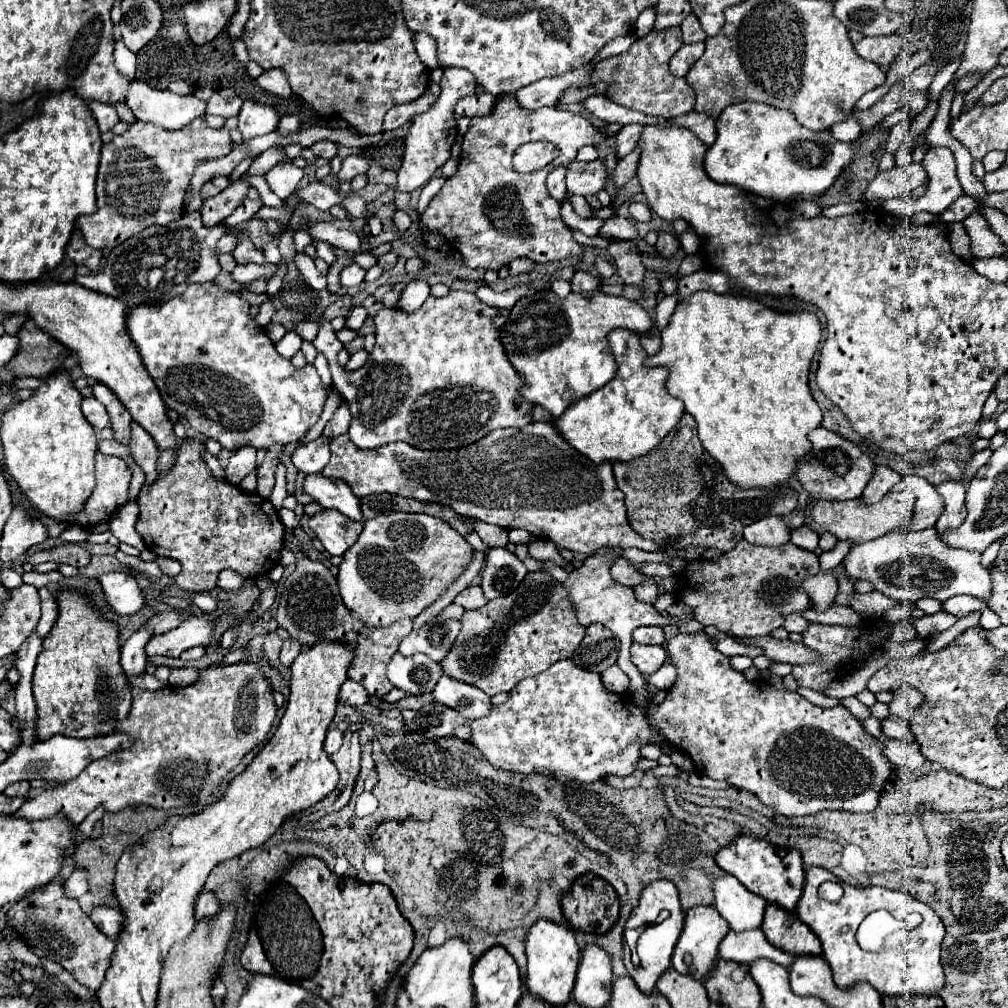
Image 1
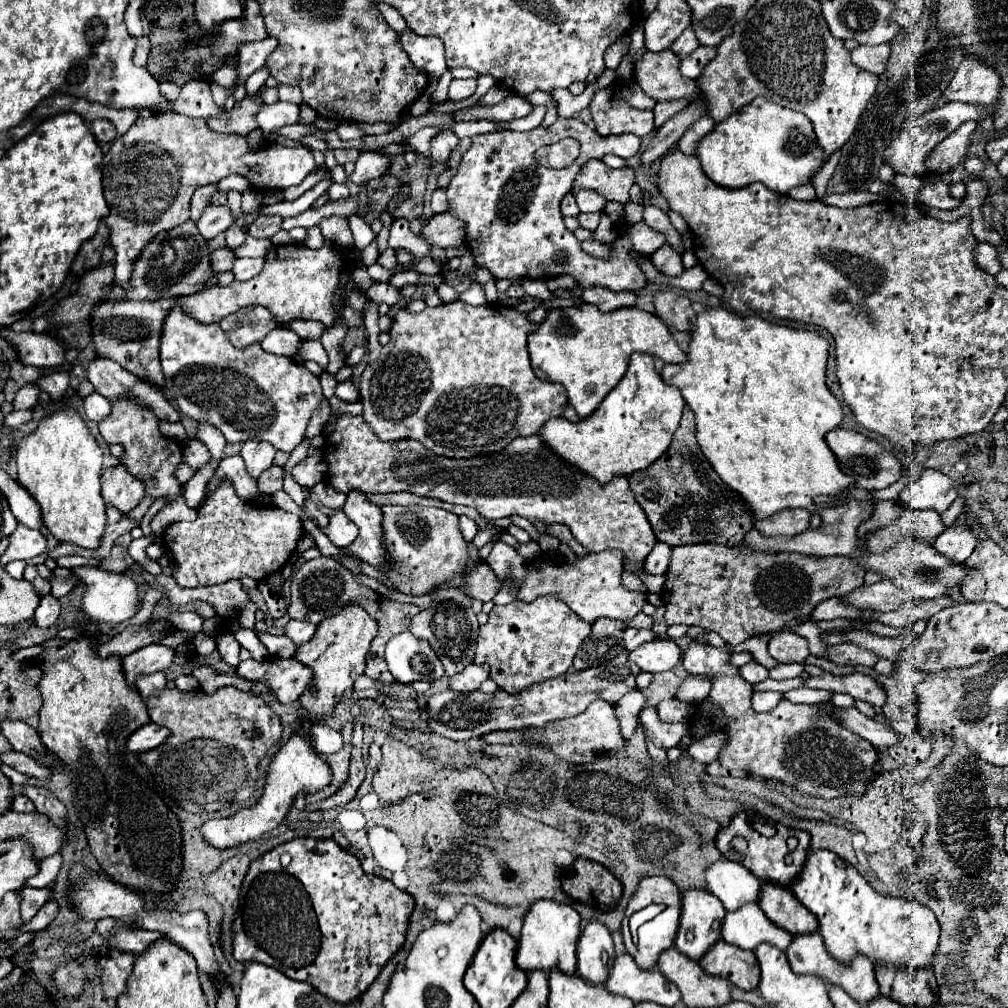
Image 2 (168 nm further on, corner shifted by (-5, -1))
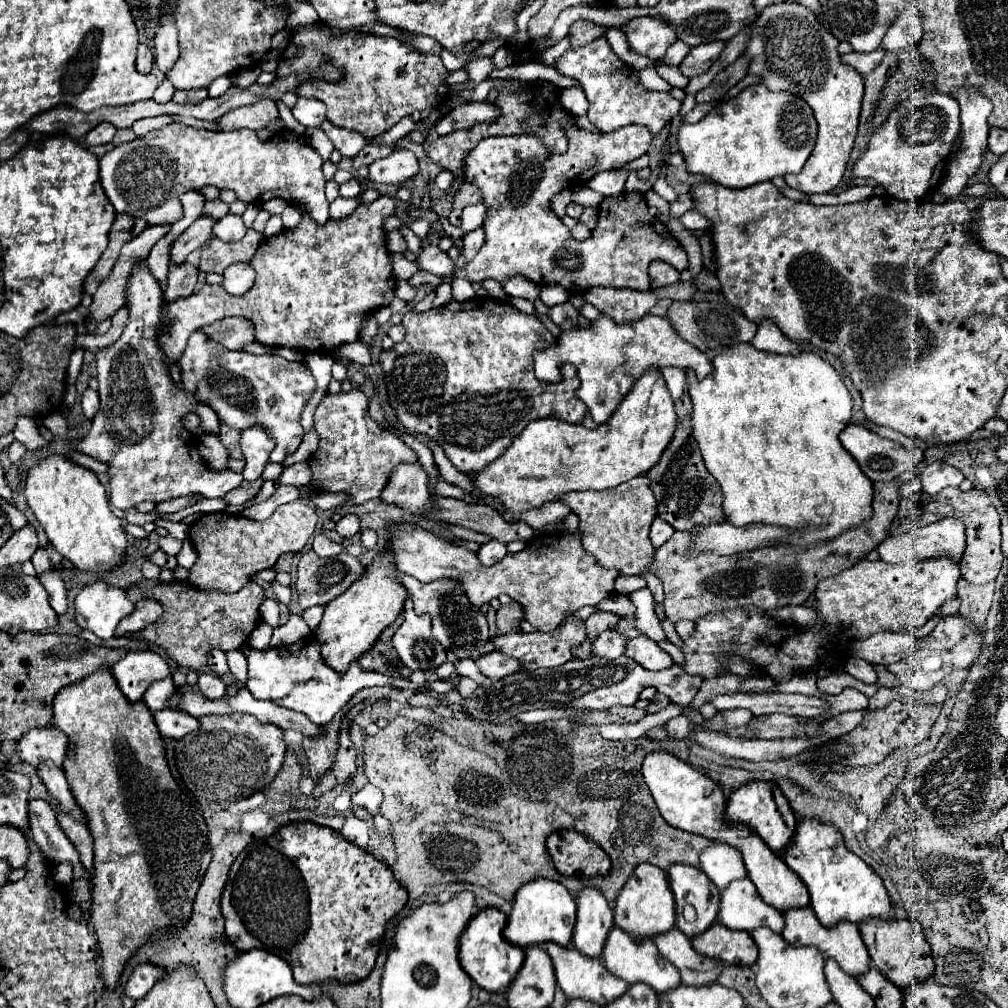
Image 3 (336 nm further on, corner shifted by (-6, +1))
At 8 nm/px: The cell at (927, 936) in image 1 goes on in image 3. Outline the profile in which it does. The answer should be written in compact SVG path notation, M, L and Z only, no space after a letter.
M799 819L791 845L783 851L783 861L807 885L811 907L819 921L833 927L839 921L861 923L871 917L897 917L881 877L843 843L843 835L831 823L819 819Z

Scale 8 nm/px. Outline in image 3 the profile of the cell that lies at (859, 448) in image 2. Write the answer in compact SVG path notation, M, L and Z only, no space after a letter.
M847 425L839 439L871 481L889 481L915 467L915 457L905 445L883 439L863 425Z

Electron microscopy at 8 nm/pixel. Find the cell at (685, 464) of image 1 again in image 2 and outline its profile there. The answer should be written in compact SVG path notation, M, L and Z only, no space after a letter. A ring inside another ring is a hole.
M684 407L684 415L666 455L656 459L650 467L628 475L628 481L638 505L644 509L654 529L656 539L670 547L678 547L682 543L722 543L734 547L742 543L754 525L754 513L746 507L744 499L732 487L726 487L710 467L710 461L704 459L694 435L694 413L688 407ZM704 505L708 509L704 509ZM700 509L708 511L708 517L700 517Z

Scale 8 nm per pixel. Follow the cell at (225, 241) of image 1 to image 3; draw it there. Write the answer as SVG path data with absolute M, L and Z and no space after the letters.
M227 213L225 217L221 217L215 225L213 225L213 235L221 241L241 241L245 235L247 227L243 223L243 219L239 215Z

